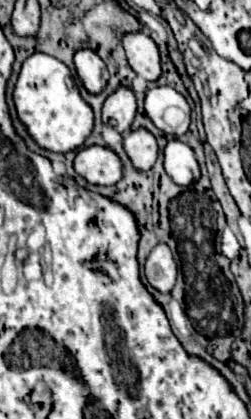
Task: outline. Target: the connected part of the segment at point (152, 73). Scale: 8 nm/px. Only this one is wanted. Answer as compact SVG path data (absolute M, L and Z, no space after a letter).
M147 32L125 34L123 46L131 68L145 80L155 82L161 76L161 56L157 44L149 38Z

